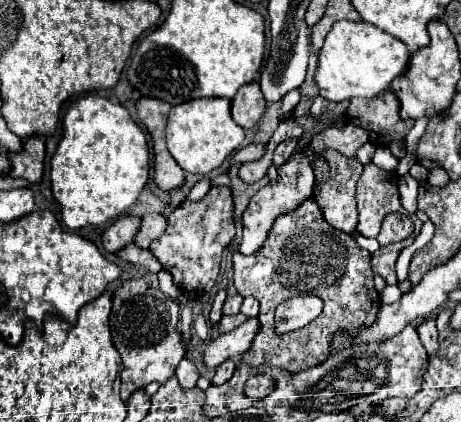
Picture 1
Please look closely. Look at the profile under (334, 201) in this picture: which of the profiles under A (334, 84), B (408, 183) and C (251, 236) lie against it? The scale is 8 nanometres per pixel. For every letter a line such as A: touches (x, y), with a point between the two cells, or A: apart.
A: apart
B: apart
C: touches (312, 189)

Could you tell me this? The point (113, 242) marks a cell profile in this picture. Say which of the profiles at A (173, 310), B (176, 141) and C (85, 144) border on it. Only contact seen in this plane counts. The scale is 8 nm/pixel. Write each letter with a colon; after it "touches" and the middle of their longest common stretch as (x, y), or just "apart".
A: apart
B: apart
C: touches (114, 219)

